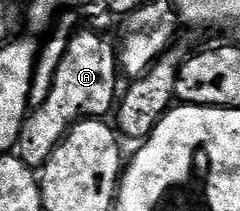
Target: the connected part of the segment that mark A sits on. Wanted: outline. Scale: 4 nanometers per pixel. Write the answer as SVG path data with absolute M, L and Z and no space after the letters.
M79 30L70 38L68 49L64 53L64 61L60 61L60 69L56 69L56 81L52 81L52 93L48 93L48 101L44 105L33 108L22 121L20 137L16 144L16 154L24 165L35 169L46 166L48 157L60 145L66 132L80 119L101 119L115 110L116 100L120 95L118 87L120 64L116 47L102 35L94 31Z

